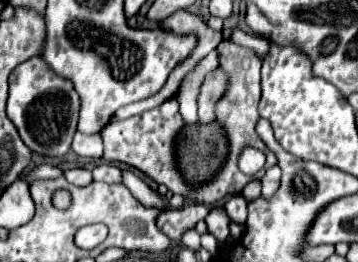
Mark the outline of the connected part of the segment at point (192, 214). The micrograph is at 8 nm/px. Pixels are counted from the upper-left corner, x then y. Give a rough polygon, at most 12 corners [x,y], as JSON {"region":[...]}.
{"region":[[186,202],[164,210],[158,228],[180,244],[184,232],[206,218],[210,208]]}

